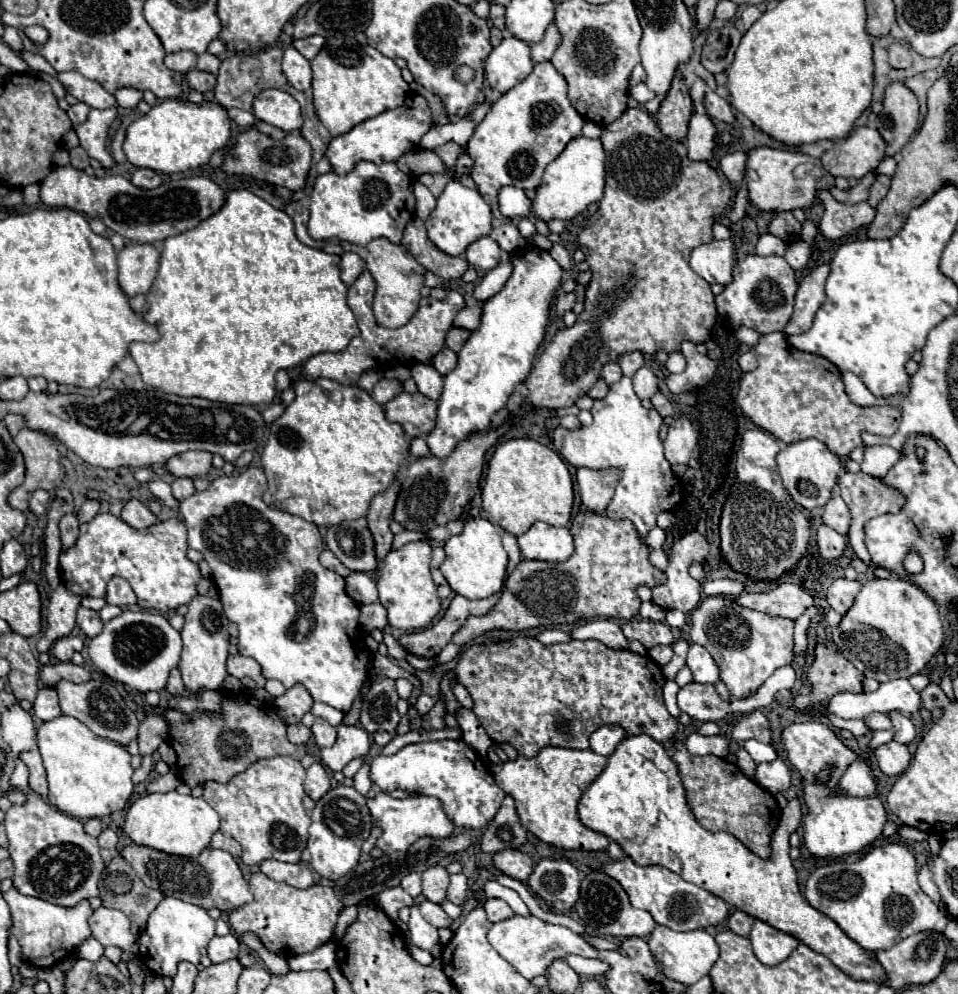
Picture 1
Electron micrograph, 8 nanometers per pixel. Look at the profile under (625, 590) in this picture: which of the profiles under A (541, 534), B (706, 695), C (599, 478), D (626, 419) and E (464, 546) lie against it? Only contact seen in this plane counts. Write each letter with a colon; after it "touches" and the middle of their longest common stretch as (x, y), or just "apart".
A: touches (557, 561)
B: apart
C: touches (594, 511)
D: touches (626, 519)
E: touches (503, 583)

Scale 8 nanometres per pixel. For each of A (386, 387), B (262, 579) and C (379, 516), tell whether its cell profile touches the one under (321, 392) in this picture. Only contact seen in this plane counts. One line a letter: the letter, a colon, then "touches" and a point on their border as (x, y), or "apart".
A: touches (375, 399)
B: touches (282, 509)
C: touches (376, 495)

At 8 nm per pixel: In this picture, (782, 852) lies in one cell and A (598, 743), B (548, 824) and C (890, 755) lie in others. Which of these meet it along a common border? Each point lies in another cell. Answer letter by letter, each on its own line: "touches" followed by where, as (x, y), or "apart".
A: touches (616, 746)
B: touches (580, 798)
C: apart

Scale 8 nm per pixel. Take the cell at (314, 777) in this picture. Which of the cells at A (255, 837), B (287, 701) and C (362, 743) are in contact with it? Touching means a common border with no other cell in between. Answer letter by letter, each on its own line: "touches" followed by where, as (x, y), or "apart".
A: touches (303, 782)
B: apart
C: touches (324, 765)

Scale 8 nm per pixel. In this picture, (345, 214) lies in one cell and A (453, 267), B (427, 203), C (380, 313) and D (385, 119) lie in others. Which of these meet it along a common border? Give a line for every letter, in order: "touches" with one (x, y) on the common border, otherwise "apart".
A: touches (406, 226)
B: touches (414, 197)
C: touches (370, 241)
D: touches (361, 161)

